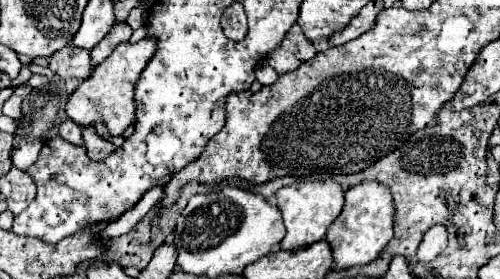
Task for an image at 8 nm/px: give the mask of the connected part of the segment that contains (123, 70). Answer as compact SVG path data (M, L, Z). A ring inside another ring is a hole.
M146 36L136 44L120 42L112 54L92 72L90 78L86 78L70 96L66 104L66 114L80 126L94 126L96 122L104 122L112 136L120 136L130 124L134 124L134 86L140 78L140 72L148 64L148 60L154 56L158 44L154 36Z

